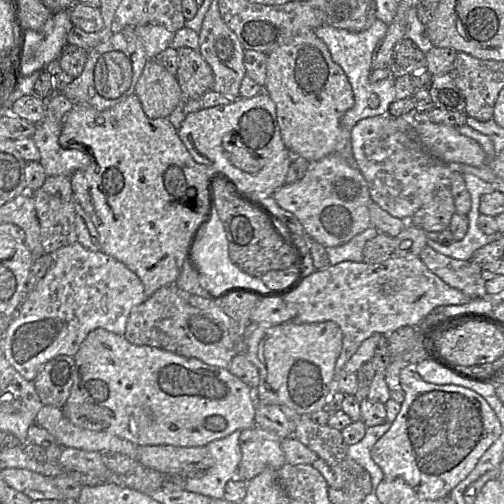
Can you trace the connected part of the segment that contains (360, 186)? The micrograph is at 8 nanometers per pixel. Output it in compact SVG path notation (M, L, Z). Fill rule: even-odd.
M339 154L310 162L300 180L284 184L272 196L281 208L297 217L305 232L314 241L326 248L346 244L371 226L371 198L367 182L359 169L351 167Z

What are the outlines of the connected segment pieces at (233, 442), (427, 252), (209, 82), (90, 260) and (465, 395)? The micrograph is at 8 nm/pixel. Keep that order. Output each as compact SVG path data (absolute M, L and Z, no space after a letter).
M236 430L225 438L214 440L205 447L213 458L213 465L200 473L186 478L185 489L209 498L222 499L228 481L238 478L241 461L239 436L242 430Z
M428 245L421 250L418 257L432 273L471 299L487 296L483 269L478 264L450 258Z
M180 48L177 53L178 68L175 77L184 97L188 98L183 108L183 121L188 114L202 110L202 100L198 97L212 91L214 75L198 50Z
M76 241L51 254L51 268L28 294L1 339L5 358L29 381L34 381L42 367L55 357L75 356L82 342L94 329L103 328L123 335L131 310L147 298L141 279L122 262L102 251L90 251Z
M408 365L405 369L402 370L400 374L400 383L404 391L404 400L401 402L401 409L391 423L389 430L374 444L371 449L371 457L374 462L381 468L384 473L385 478L387 479L402 479L408 485L410 485L417 494L428 500L438 500L440 498L446 497L450 491L464 480L470 472L475 468L477 462L481 456L489 449L489 447L501 436L502 434L502 425L497 417L496 413L486 401L477 392L458 385L436 385L428 383L419 375L415 369L415 365Z

